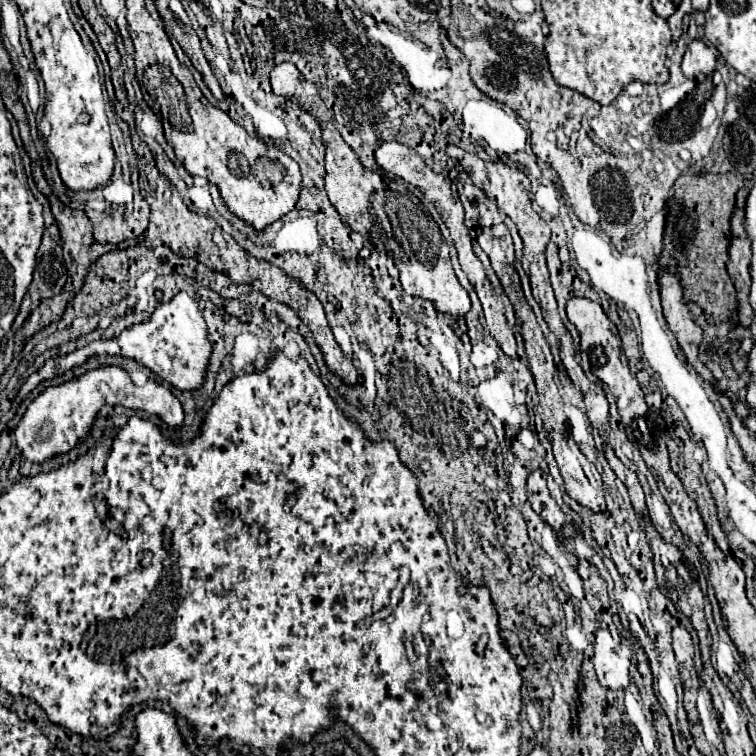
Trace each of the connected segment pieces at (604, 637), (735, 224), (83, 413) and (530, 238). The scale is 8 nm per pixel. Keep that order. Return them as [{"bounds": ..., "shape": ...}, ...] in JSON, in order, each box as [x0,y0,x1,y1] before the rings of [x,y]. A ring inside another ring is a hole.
[{"bounds":[594,628,630,690],"shape":[[[606,628],[598,630],[594,642],[594,670],[602,688],[622,690],[630,684],[628,678],[630,660],[620,656],[620,644],[610,636]]]},{"bounds":[732,208,746,238],"shape":[[[736,208],[732,214],[732,234],[738,238],[746,238],[746,230],[744,230],[744,210]]]},{"bounds":[16,366,184,464],"shape":[[[108,366],[86,372],[82,378],[70,380],[62,386],[46,388],[26,410],[24,418],[20,420],[16,434],[16,446],[28,462],[44,464],[54,456],[68,454],[76,448],[92,430],[96,414],[104,404],[118,404],[124,408],[144,410],[146,414],[156,414],[168,428],[180,428],[184,424],[184,412],[176,396],[158,382],[148,380],[146,386],[138,388],[132,384],[126,370]]]},{"bounds":[486,164,552,300],"shape":[[[486,164],[486,172],[488,172],[488,188],[486,194],[492,196],[496,200],[496,206],[502,214],[506,214],[508,218],[512,218],[512,222],[516,224],[520,238],[524,242],[524,256],[522,256],[522,268],[526,268],[528,276],[530,276],[530,284],[532,294],[536,294],[536,300],[544,300],[544,292],[552,292],[550,286],[550,278],[548,278],[548,268],[546,268],[546,258],[544,258],[544,250],[546,244],[550,240],[550,226],[542,220],[540,214],[536,214],[532,210],[530,204],[530,180],[526,178],[524,172],[520,172],[518,168],[510,168],[506,164]]]}]

